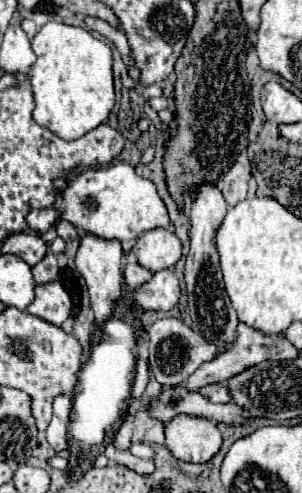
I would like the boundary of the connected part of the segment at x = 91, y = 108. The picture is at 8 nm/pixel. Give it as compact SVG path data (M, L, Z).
M47 22L31 44L37 54L37 62L29 74L35 96L35 122L63 140L77 140L103 124L115 106L111 48L85 28L61 22Z

